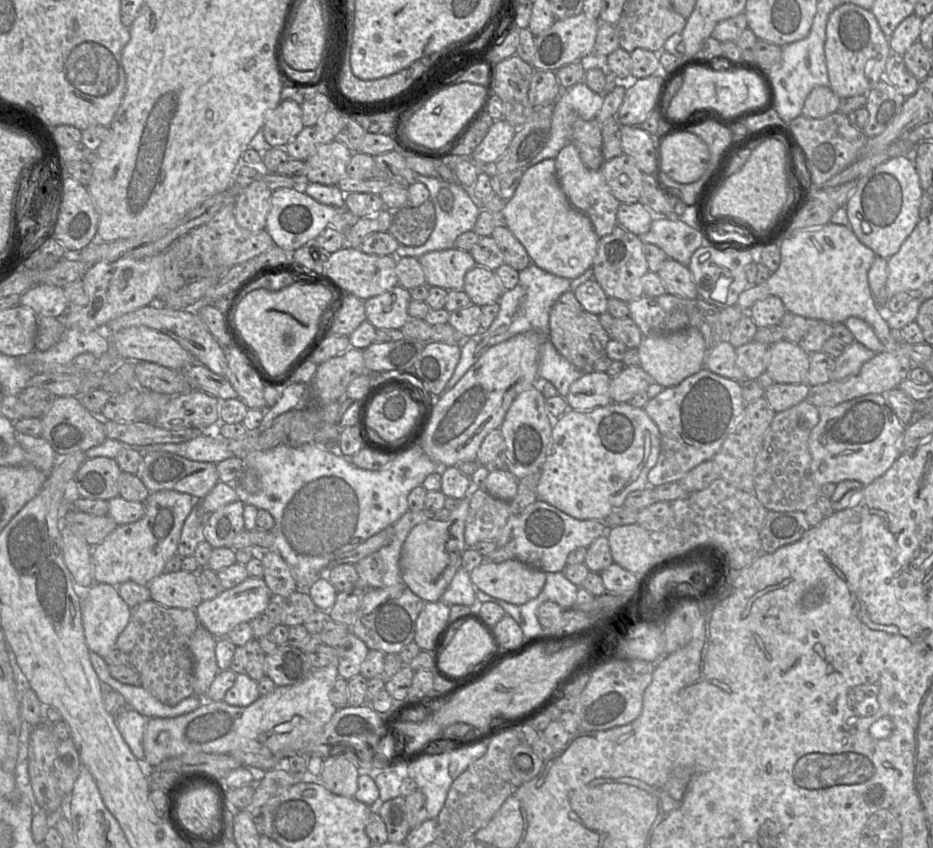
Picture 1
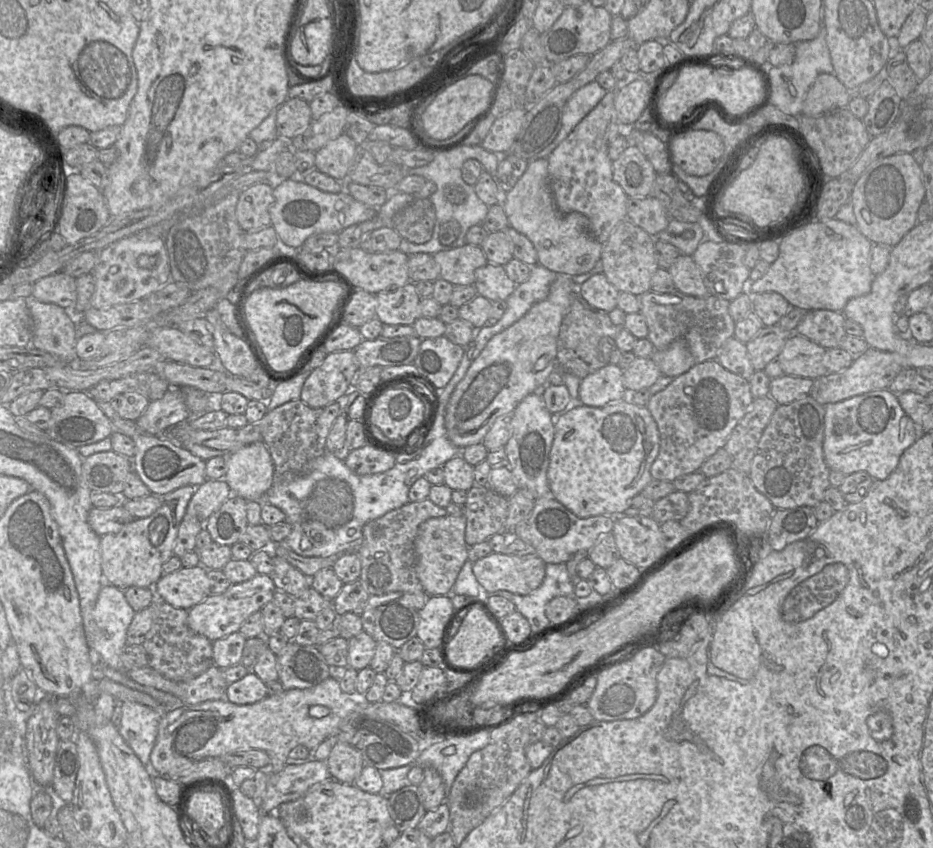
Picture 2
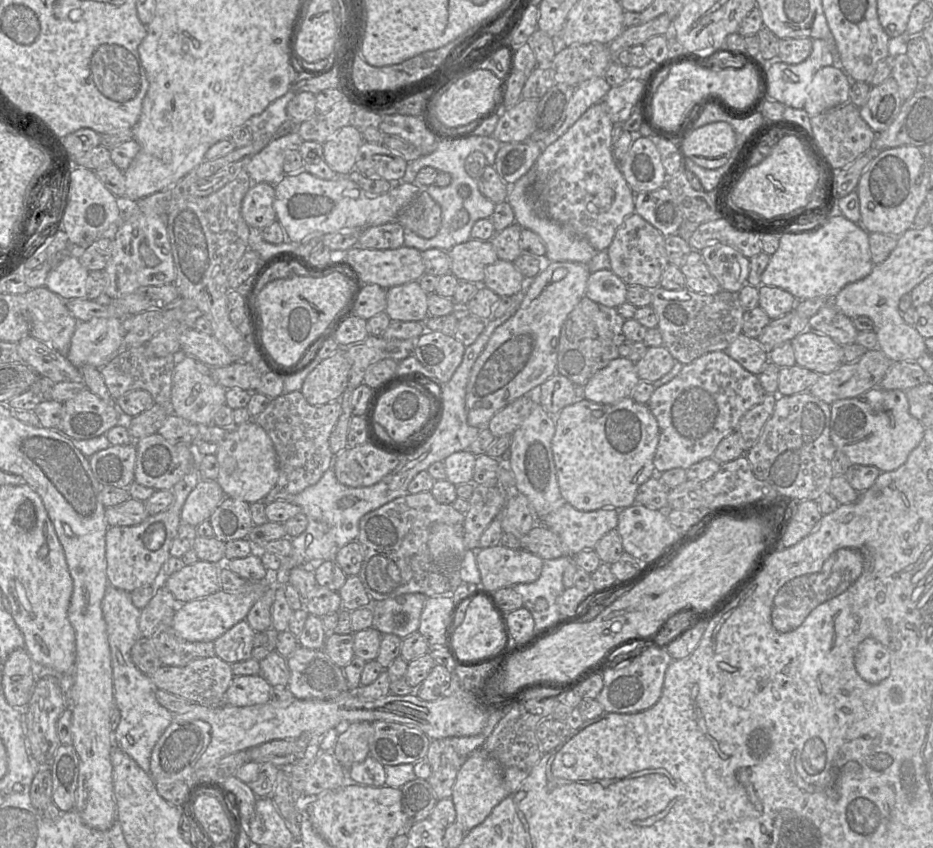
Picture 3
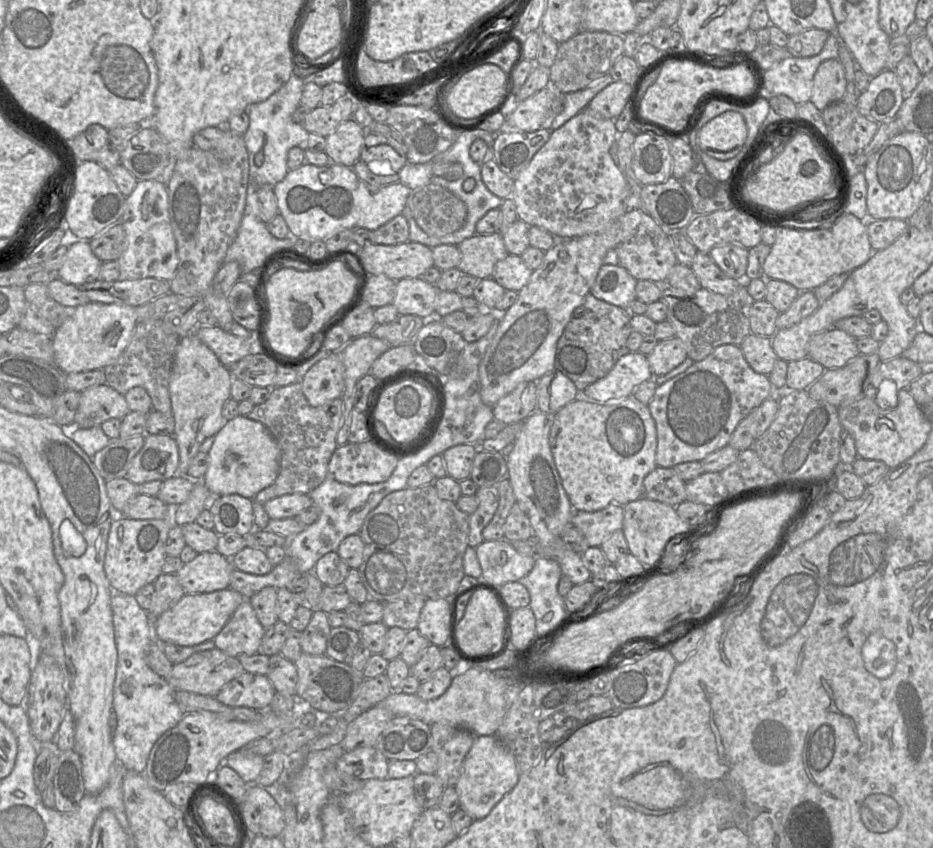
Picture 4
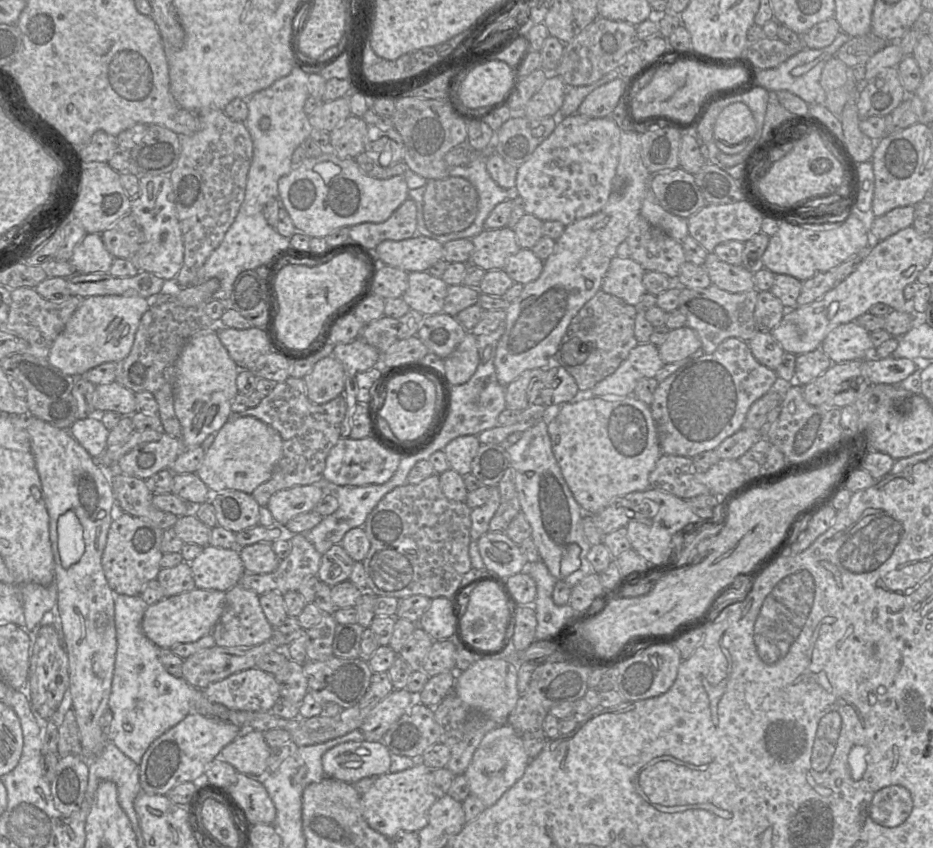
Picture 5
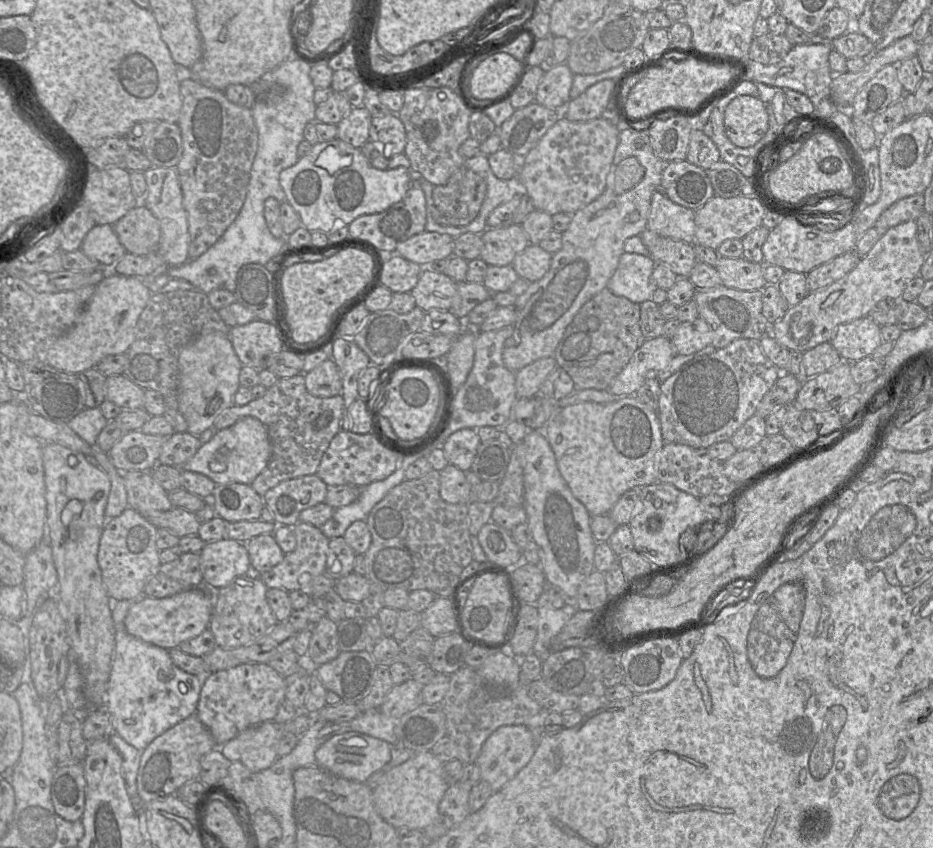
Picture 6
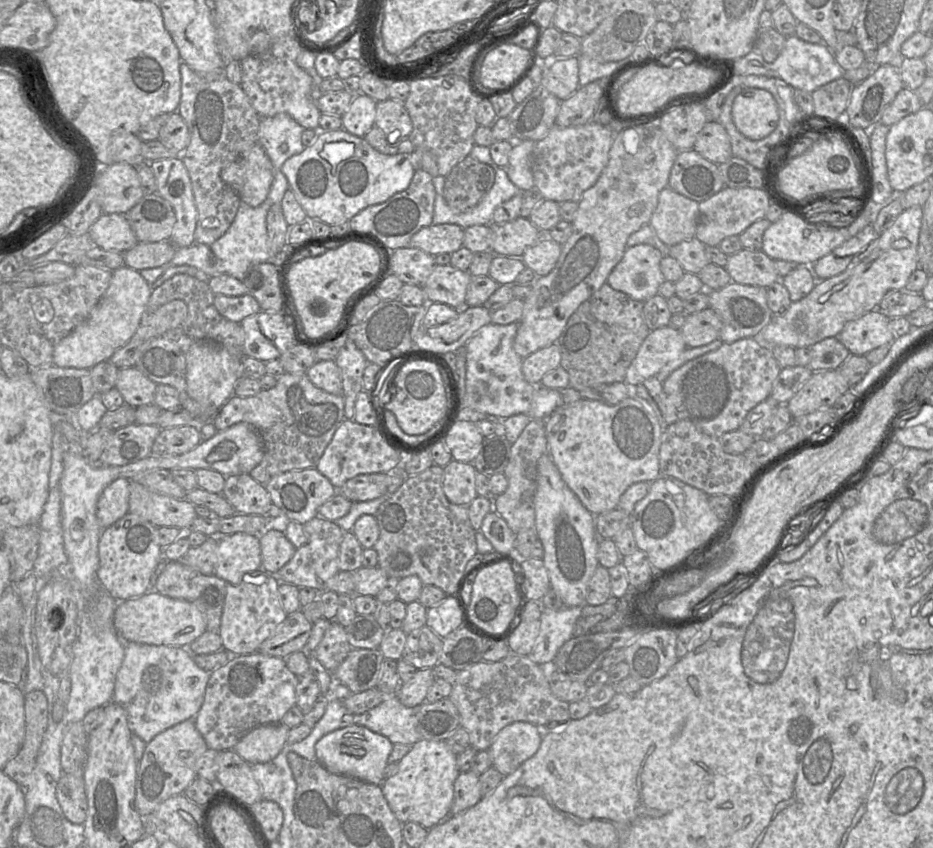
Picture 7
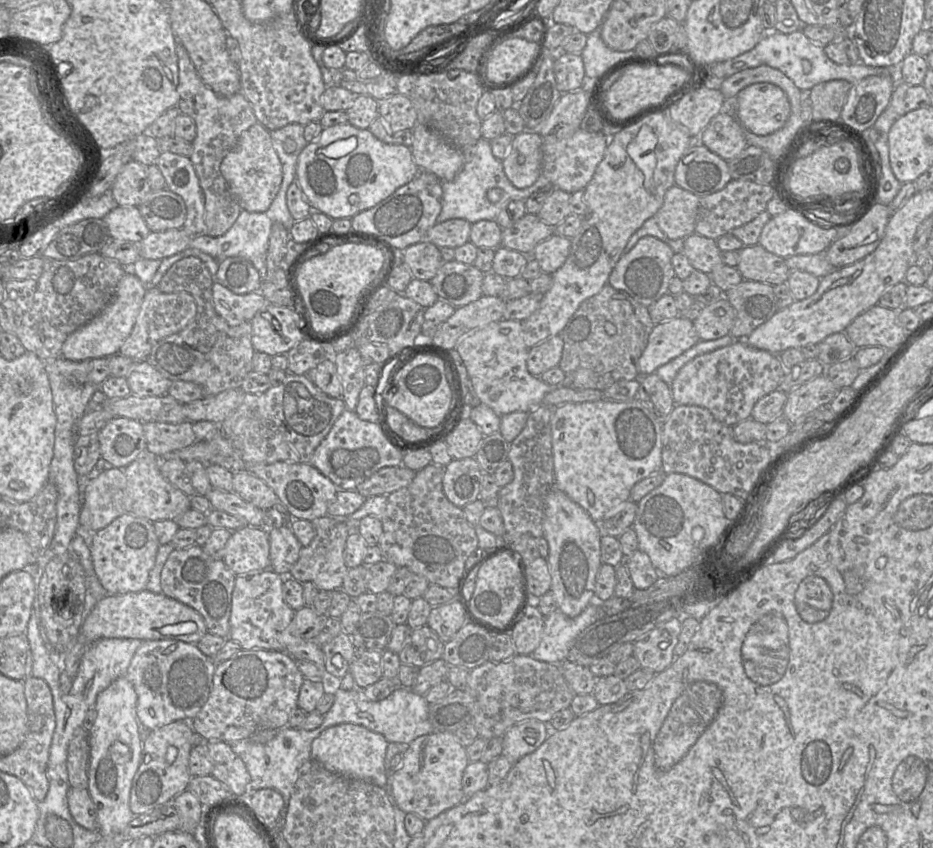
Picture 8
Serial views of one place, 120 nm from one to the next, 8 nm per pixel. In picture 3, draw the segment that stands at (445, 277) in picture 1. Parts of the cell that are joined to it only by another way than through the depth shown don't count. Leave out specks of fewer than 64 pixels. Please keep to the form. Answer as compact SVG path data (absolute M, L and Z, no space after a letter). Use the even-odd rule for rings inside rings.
M469 239L448 251L451 271L459 281L483 285L488 266L498 260L491 240Z

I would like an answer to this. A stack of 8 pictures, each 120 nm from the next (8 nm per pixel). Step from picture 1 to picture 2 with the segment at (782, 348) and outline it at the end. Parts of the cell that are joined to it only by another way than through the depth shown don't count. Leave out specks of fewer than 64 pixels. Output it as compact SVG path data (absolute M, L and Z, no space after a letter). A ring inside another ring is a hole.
M792 333L776 360L780 364L785 375L816 380L817 378L827 374L827 370L824 366L825 353L826 349L822 346L802 335Z

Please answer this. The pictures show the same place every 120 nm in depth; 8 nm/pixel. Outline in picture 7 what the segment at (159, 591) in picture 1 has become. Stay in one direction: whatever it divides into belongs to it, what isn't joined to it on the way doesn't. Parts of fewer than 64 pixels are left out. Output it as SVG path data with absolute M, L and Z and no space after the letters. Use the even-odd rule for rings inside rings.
M243 532L219 536L214 575L229 584L237 584L241 582L246 573L261 569L259 537L260 535L252 535Z

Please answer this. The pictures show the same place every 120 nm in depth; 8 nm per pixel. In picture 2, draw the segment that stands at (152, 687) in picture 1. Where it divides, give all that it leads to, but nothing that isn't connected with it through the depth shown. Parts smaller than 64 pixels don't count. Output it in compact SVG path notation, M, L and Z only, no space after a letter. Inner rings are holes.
M154 601L155 618L142 643L148 655L148 666L173 681L188 681L205 672L213 662L212 641L188 626L188 610L162 601Z

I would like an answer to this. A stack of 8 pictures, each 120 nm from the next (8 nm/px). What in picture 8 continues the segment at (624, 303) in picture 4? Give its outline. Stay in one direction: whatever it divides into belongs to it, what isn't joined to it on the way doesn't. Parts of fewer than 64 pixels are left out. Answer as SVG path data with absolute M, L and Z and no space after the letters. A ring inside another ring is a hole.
M654 236L642 237L627 253L623 253L613 268L608 283L625 291L639 303L650 306L668 292L670 280L675 276L672 265L673 249Z

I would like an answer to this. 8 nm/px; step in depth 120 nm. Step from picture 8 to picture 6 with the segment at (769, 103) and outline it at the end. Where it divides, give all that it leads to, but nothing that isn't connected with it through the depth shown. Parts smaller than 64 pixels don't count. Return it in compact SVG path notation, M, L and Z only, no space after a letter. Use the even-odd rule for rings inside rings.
M740 95L726 106L724 128L728 139L741 148L755 145L766 134L769 115L760 98Z

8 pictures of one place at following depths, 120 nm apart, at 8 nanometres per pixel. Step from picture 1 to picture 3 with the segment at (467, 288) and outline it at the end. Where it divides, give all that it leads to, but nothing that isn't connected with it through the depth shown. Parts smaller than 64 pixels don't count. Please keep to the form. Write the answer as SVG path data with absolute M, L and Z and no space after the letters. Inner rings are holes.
M500 259L487 267L483 279L483 285L501 297L523 292L526 282L513 262Z

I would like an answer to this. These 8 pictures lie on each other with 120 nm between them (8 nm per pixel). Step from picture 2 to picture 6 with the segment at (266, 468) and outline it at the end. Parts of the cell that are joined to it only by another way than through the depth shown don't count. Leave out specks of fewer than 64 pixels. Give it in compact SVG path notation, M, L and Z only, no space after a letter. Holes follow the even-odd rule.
M246 416L238 420L228 428L217 431L215 436L207 443L202 444L196 454L185 462L182 467L176 467L181 471L198 472L216 483L243 483L251 485L254 479L265 469L272 454L272 445L267 427L257 418Z

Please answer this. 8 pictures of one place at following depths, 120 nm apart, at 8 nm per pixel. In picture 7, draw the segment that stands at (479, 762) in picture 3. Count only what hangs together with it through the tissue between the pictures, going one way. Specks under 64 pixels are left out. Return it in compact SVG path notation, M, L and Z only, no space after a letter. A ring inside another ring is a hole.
M517 721L507 725L487 749L492 766L504 777L509 775L537 752L542 737L543 730L530 722Z

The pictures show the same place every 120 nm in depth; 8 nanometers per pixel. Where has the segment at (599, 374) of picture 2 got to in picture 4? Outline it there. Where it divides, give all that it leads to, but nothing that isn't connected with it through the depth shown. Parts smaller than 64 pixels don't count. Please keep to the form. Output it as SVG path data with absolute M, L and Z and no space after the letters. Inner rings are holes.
M629 352L621 357L602 379L585 388L587 397L598 402L615 402L632 397L641 383L653 379L647 356Z

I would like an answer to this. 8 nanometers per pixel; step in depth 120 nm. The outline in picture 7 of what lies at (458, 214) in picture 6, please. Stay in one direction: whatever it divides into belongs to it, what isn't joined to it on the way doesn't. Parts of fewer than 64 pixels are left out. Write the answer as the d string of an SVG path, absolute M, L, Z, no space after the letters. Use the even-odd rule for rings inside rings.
M469 154L445 177L443 197L453 212L461 213L477 205L494 180L493 168Z

